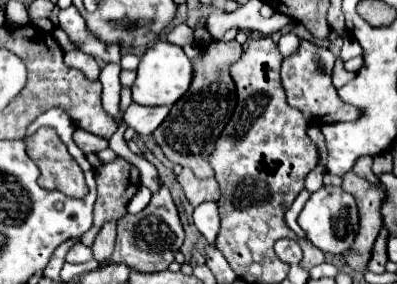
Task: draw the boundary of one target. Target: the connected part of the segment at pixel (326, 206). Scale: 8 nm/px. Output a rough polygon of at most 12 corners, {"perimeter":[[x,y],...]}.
{"perimeter":[[342,187],[310,195],[300,217],[312,245],[346,253],[358,233]]}

